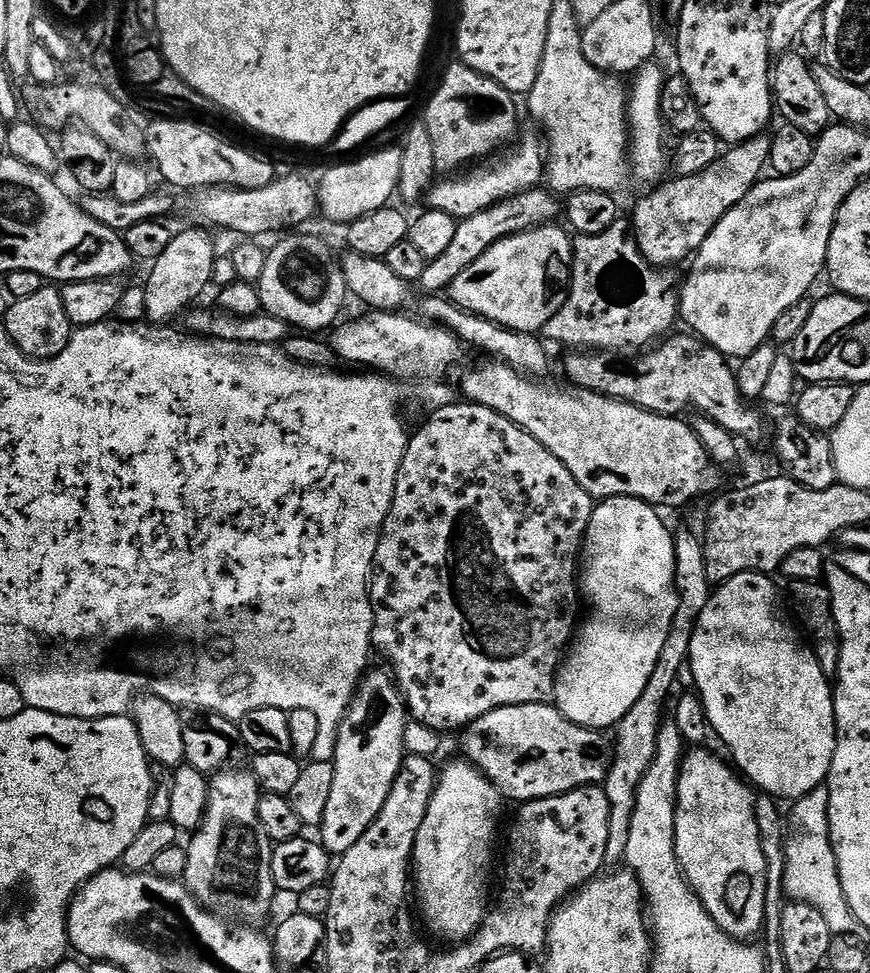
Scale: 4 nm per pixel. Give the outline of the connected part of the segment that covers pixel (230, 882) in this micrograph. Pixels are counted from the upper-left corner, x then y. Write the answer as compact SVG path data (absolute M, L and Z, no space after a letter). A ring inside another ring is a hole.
M236 770L217 772L211 777L204 821L186 844L188 861L182 880L205 908L225 917L241 916L241 921L256 922L252 920L267 918L272 899L278 896L270 870L274 841L266 834L262 818L258 818L260 783L251 771L232 771Z

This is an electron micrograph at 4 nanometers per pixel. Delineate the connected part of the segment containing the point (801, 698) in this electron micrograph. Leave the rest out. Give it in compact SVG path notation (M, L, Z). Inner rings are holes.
M743 572L719 585L713 591L712 597L708 599L706 610L702 610L702 614L698 618L694 638L690 642L687 663L690 665L690 672L692 668L692 680L696 683L697 688L695 691L706 706L706 714L712 723L712 731L718 740L720 736L721 742L728 747L729 754L727 753L727 755L730 757L731 763L742 773L743 779L757 789L760 787L759 791L765 796L773 797L780 802L785 802L784 800L795 802L806 794L810 794L810 790L821 787L827 781L830 762L834 762L834 746L836 745L836 719L832 701L834 688L830 683L829 673L822 670L816 653L802 639L801 633L794 627L793 621L791 619L788 621L784 617L784 608L780 605L780 592L772 580L775 579L763 572Z

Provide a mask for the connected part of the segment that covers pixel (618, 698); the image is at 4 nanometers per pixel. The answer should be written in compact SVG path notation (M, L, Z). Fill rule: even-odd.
M610 498L601 500L592 509L592 517L588 523L588 529L584 535L582 545L582 559L578 564L578 588L582 593L582 600L588 603L588 613L583 613L582 623L563 657L562 663L556 673L556 691L554 693L554 706L570 722L574 722L583 728L595 728L597 730L612 730L619 724L620 719L642 698L642 690L646 690L646 682L650 682L650 674L654 674L654 666L658 666L658 658L662 658L662 646L666 646L666 637L670 634L670 626L674 622L674 614L678 610L678 593L674 586L674 539L673 529L664 525L664 520L659 516L653 505L642 502L638 498Z

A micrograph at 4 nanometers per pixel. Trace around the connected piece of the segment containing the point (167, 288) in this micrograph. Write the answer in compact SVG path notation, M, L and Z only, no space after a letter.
M188 226L185 232L177 231L172 237L170 246L166 246L163 252L156 260L151 261L148 272L148 281L144 284L144 312L149 321L156 326L164 326L175 318L183 317L184 313L189 311L190 306L197 303L196 300L212 284L212 275L214 274L214 262L218 255L216 244L207 236L205 229L200 226Z

